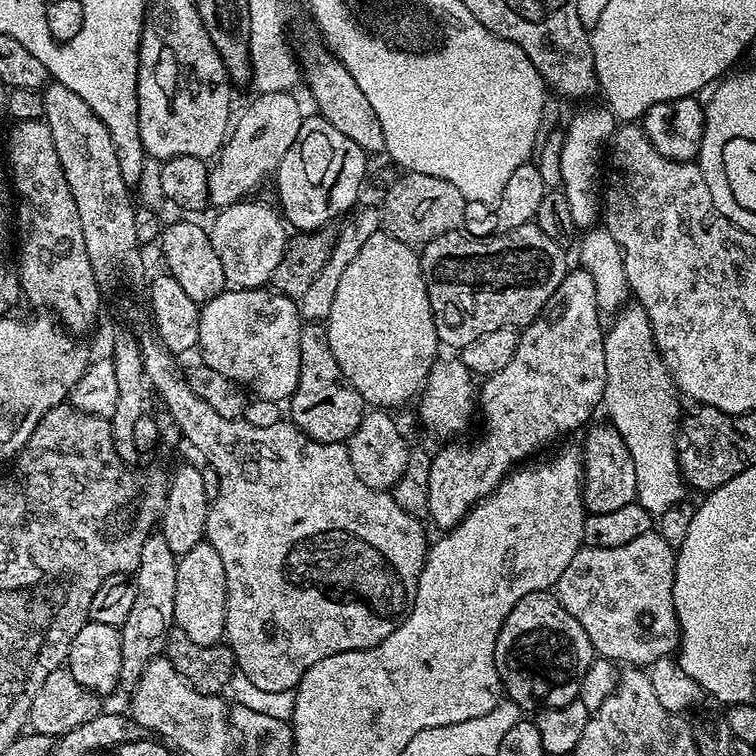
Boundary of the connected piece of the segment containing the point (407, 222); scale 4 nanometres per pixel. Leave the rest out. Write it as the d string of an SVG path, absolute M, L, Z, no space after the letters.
M408 172L389 186L382 203L382 216L387 231L398 238L398 242L423 246L434 242L434 238L442 238L442 234L457 231L464 223L467 205L462 190L458 190L454 182L421 172Z

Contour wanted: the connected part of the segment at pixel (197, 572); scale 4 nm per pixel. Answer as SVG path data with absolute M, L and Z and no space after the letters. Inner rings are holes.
M207 542L194 546L190 554L179 557L176 562L176 585L174 586L174 624L181 628L198 646L210 646L221 643L225 639L226 626L226 570L222 570L222 558L218 558L218 550Z

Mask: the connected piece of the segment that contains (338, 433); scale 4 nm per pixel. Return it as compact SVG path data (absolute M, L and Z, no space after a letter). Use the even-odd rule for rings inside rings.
M308 322L301 327L298 350L300 373L298 386L290 398L291 423L323 444L344 444L358 428L358 422L362 422L366 415L364 399L342 374L338 361L334 358L334 350L330 350L328 330L323 323Z

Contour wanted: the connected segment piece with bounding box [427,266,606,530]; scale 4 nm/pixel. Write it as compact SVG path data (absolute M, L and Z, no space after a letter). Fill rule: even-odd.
M573 267L560 283L558 296L561 300L557 308L549 307L520 332L518 350L514 350L514 358L510 358L509 364L502 366L502 370L487 377L479 385L478 412L484 415L484 428L488 432L482 433L480 440L473 444L444 442L434 452L430 466L430 506L427 519L433 520L440 530L454 527L473 506L498 487L513 466L535 457L532 455L543 444L575 428L583 429L593 419L592 411L601 407L606 390L606 328L600 325L602 311L595 294L594 278L586 268Z

